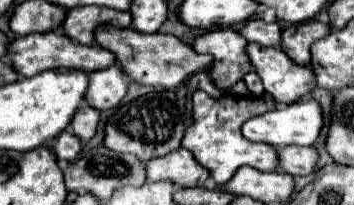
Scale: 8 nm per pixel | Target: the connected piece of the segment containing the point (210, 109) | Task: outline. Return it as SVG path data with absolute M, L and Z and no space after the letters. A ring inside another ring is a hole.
M196 91L194 109L192 109L192 125L184 131L182 147L188 149L194 155L194 159L202 167L208 169L210 177L218 185L224 185L226 181L230 181L230 177L242 165L248 165L248 167L254 167L260 171L276 171L278 169L276 149L266 143L252 143L252 141L244 139L242 131L240 131L240 127L246 119L256 117L258 113L272 111L272 109L276 109L276 103L272 101L272 97L268 97L266 101L260 101L260 99L250 99L244 95L226 93L220 99L212 99L204 91Z

